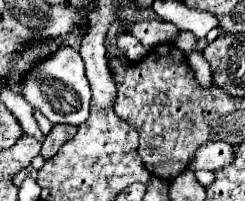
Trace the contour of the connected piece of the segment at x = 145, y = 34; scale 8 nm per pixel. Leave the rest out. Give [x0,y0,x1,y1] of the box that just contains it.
[130,20,178,50]

